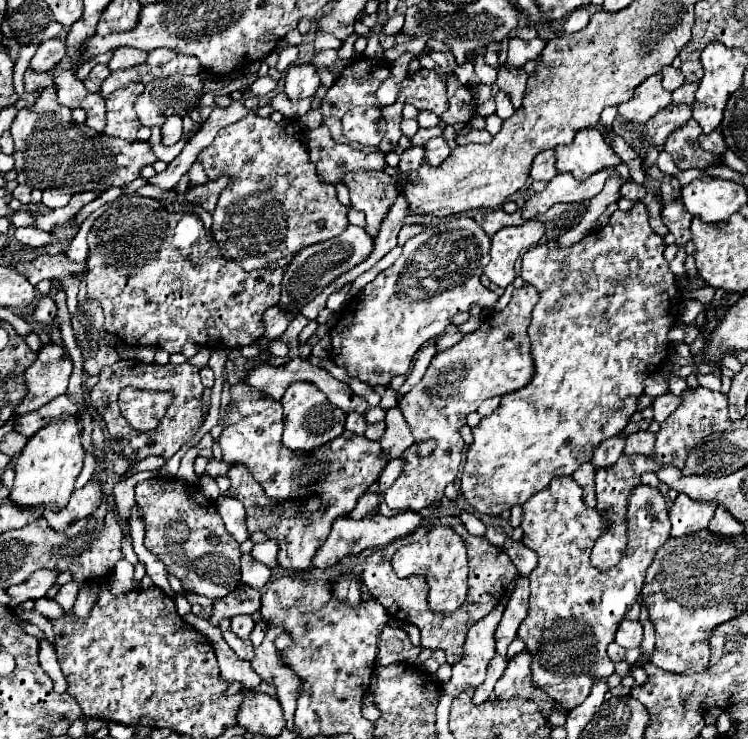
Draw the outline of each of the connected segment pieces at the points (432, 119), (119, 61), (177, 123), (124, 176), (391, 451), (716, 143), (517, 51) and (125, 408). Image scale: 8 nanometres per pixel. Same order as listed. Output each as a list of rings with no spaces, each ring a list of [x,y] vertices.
[[[423,110],[417,114],[417,122],[421,128],[431,128],[431,126],[437,126],[439,124],[439,116],[429,112],[429,110]]]
[[[115,48],[113,50],[113,58],[109,60],[107,68],[109,70],[119,70],[119,68],[129,68],[135,64],[145,62],[147,52],[143,50],[135,50],[135,48]]]
[[[181,116],[167,118],[167,122],[161,126],[161,134],[163,134],[163,144],[165,146],[171,146],[171,144],[179,142],[179,138],[183,136],[183,120],[181,120]]]
[[[25,72],[25,92],[43,88],[35,106],[17,114],[11,126],[11,138],[15,142],[15,172],[17,182],[45,190],[69,190],[85,192],[99,184],[123,186],[139,178],[139,170],[145,164],[153,164],[157,158],[145,142],[127,142],[103,132],[95,132],[85,122],[77,124],[71,110],[57,102],[55,84],[47,74]]]
[[[389,408],[385,422],[387,422],[387,430],[381,438],[383,448],[387,450],[389,458],[401,456],[413,444],[413,434],[411,434],[411,430],[409,430],[399,408]]]
[[[715,130],[715,132],[711,132],[711,134],[701,134],[701,136],[699,136],[699,146],[701,146],[703,150],[711,152],[713,156],[725,152],[725,148],[727,148],[719,130]]]
[[[511,38],[509,40],[509,54],[507,54],[507,62],[505,66],[509,68],[519,68],[523,66],[527,60],[535,60],[539,50],[543,50],[543,46],[547,44],[547,40],[543,38],[533,38],[533,40],[521,40],[521,38]]]
[[[127,386],[119,394],[119,408],[123,418],[139,432],[155,430],[171,402],[173,402],[171,392],[137,390]]]

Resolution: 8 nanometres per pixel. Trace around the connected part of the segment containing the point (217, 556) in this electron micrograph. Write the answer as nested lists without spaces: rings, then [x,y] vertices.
[[[155,476],[135,486],[135,502],[145,520],[145,548],[183,582],[185,590],[211,600],[235,590],[239,582],[239,542],[227,534],[215,504],[195,486],[189,488],[175,478]]]

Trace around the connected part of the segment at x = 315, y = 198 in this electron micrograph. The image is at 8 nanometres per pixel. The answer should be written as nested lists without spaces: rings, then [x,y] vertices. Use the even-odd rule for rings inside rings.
[[[247,114],[245,118],[241,118],[239,122],[235,124],[229,124],[227,128],[221,128],[215,136],[215,140],[203,148],[197,156],[197,162],[203,164],[203,170],[209,178],[217,180],[219,176],[227,176],[229,178],[229,184],[223,188],[219,200],[217,200],[217,206],[215,206],[215,212],[213,212],[213,226],[211,226],[211,236],[213,240],[219,244],[219,250],[221,254],[227,258],[227,260],[233,260],[235,264],[239,264],[245,272],[253,272],[253,270],[275,270],[275,268],[283,268],[287,260],[293,258],[293,254],[309,244],[315,244],[315,242],[321,242],[321,240],[327,240],[327,238],[333,238],[333,236],[339,236],[345,228],[347,228],[347,206],[343,206],[339,200],[337,200],[337,194],[335,194],[335,186],[327,186],[327,184],[321,184],[317,178],[315,178],[315,166],[311,166],[309,158],[307,158],[307,148],[303,146],[303,128],[299,122],[295,120],[289,120],[289,118],[283,118],[279,124],[273,122],[271,118],[261,118],[257,114]]]

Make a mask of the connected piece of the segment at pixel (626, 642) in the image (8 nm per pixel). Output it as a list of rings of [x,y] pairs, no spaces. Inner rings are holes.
[[[623,620],[617,634],[615,634],[615,642],[619,646],[623,646],[625,650],[637,648],[643,640],[643,626],[641,622],[631,622],[631,620]]]

